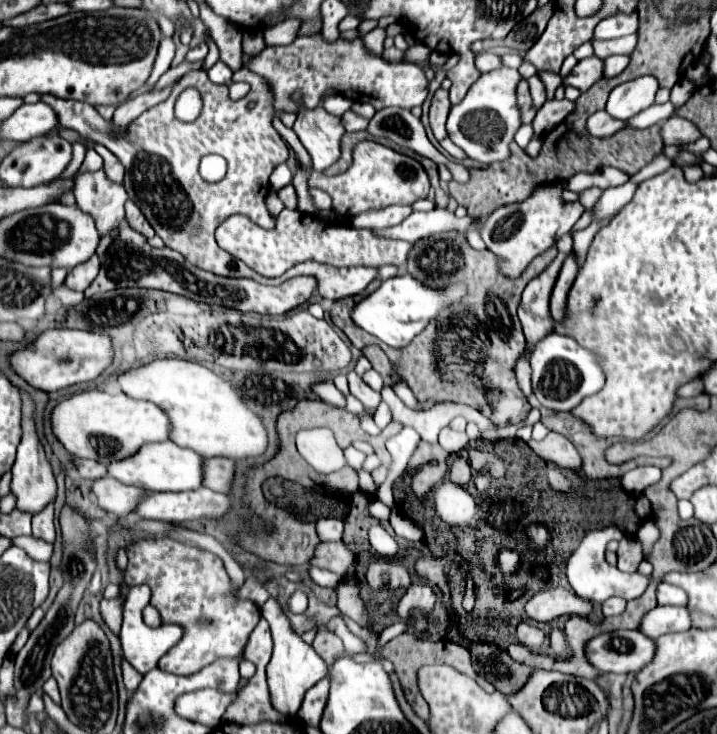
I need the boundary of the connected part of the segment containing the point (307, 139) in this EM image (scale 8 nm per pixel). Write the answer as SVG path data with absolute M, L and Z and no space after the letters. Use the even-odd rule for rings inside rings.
M299 107L293 131L309 151L315 171L325 171L339 159L339 143L345 133L341 117L327 113L323 107Z

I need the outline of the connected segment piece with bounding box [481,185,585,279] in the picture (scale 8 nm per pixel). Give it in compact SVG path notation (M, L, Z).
M543 185L537 187L525 201L497 207L487 217L485 225L481 227L481 239L485 241L487 249L499 257L499 271L505 277L517 279L537 255L545 253L551 245L555 245L561 235L571 231L573 225L579 221L585 207L579 201L565 203L561 193L561 185Z

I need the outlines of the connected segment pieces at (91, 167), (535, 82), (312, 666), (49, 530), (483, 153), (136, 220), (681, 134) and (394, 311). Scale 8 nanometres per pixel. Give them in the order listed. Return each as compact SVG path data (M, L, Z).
M87 149L85 153L85 161L81 165L81 171L97 171L103 167L103 161L101 157L95 153L95 149Z
M533 75L527 79L531 85L531 95L533 95L533 105L539 109L546 101L546 90L543 81L539 79L539 75Z
M269 597L263 607L261 615L269 621L271 625L271 635L273 635L273 657L267 665L267 683L269 683L269 693L271 693L271 705L279 713L289 713L295 715L303 703L305 691L313 687L325 673L329 673L329 667L321 661L321 657L315 653L311 645L307 645L295 631L291 629L291 623L281 609L279 601L275 597Z
M53 507L41 511L41 515L33 517L33 537L45 539L47 543L55 543L55 525L53 525Z
M505 67L483 73L471 85L465 99L451 107L447 119L449 139L457 147L461 147L469 159L475 159L485 165L509 159L511 155L509 145L513 143L513 137L521 127L521 111L517 107L517 85L521 79L523 77L519 75L517 69L505 69Z
M127 201L127 205L125 205L125 217L127 217L127 223L135 229L135 231L139 231L141 235L145 235L145 237L153 237L155 235L155 231L153 231L153 227L149 225L149 221L145 219L145 215L141 213L141 209L133 203L133 201Z
M669 117L663 123L663 143L665 145L687 145L701 137L701 131L695 123L683 119L683 117Z
M397 275L393 279L387 279L381 283L377 291L373 291L369 297L365 297L361 303L353 309L353 323L367 333L375 335L377 339L385 341L389 347L405 347L411 343L415 335L419 335L425 325L435 319L441 309L447 305L459 301L467 293L465 285L449 285L447 289L433 289L409 275Z

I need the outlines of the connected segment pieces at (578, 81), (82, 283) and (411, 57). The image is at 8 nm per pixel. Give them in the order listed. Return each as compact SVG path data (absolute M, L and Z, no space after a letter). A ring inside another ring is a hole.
M589 57L579 61L571 75L565 79L567 85L573 85L581 91L587 91L591 85L595 85L599 79L603 79L603 61L597 57Z
M93 255L89 261L79 263L79 265L75 265L75 267L69 271L69 275L67 275L67 279L65 279L65 285L69 285L69 289L85 291L85 289L93 283L93 279L97 277L99 267L101 267L101 261L99 261L97 255Z
M417 43L417 45L407 49L407 59L405 61L409 61L409 63L423 63L423 61L429 59L429 55L431 55L431 47L427 47L423 43Z

